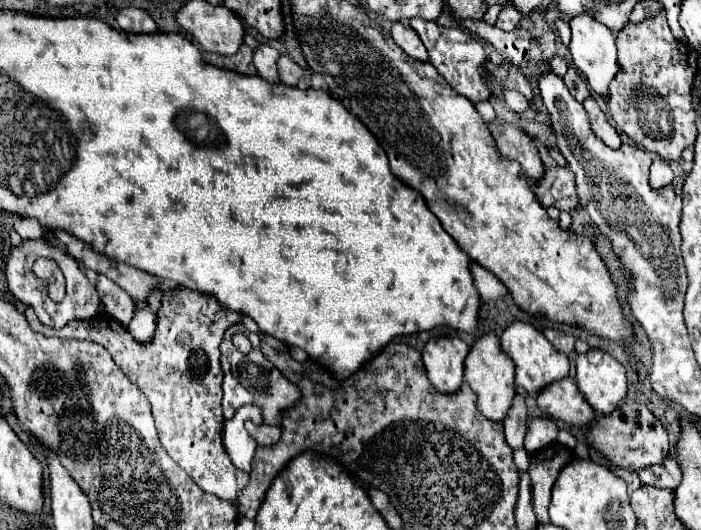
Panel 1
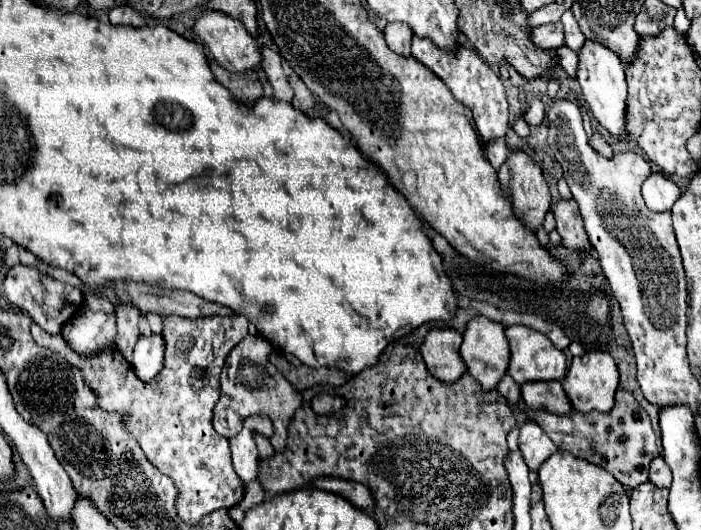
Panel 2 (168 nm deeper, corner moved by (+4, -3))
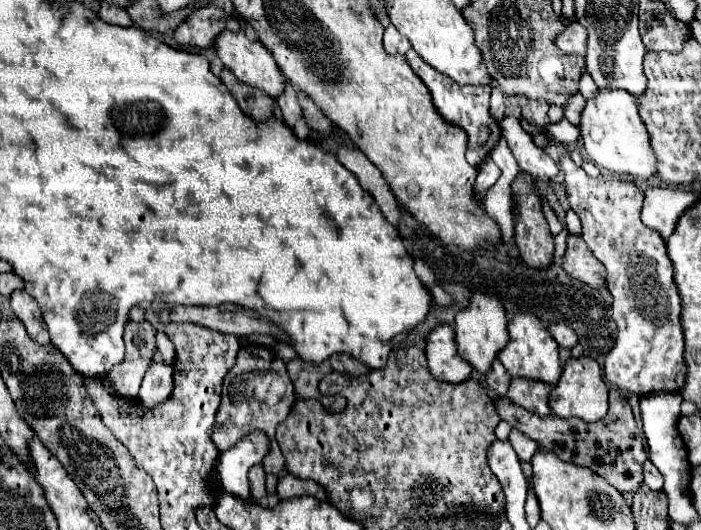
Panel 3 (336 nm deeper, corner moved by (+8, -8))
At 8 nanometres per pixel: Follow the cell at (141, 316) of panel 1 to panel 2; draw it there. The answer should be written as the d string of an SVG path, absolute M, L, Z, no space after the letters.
M141 334L135 352L133 352L133 368L141 380L151 380L163 368L163 338L159 334Z

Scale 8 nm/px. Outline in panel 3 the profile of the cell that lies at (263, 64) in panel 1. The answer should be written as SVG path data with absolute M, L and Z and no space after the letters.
M287 83L285 93L279 97L277 103L279 103L279 107L281 107L281 113L283 113L283 119L285 119L287 127L293 129L295 123L297 123L297 119L303 117L303 109L301 109L301 105L299 105L299 101L297 101L297 95L295 95L295 89L293 89L291 83Z

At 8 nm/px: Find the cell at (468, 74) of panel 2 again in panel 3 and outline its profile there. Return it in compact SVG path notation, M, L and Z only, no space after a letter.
M413 49L407 53L407 63L411 65L413 73L419 75L419 79L427 85L431 99L435 103L435 111L447 119L447 123L457 125L461 129L465 129L467 137L469 137L469 145L467 145L467 161L473 167L479 167L481 161L491 153L491 149L497 145L499 137L501 137L501 129L497 125L497 121L491 117L489 113L489 93L491 87L485 85L457 85L451 77L445 77L443 73L435 71L431 65L427 65Z

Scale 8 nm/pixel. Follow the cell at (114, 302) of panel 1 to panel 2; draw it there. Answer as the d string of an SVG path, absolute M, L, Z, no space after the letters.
M131 302L115 304L115 326L117 326L117 348L131 362L131 352L139 336L139 310Z

